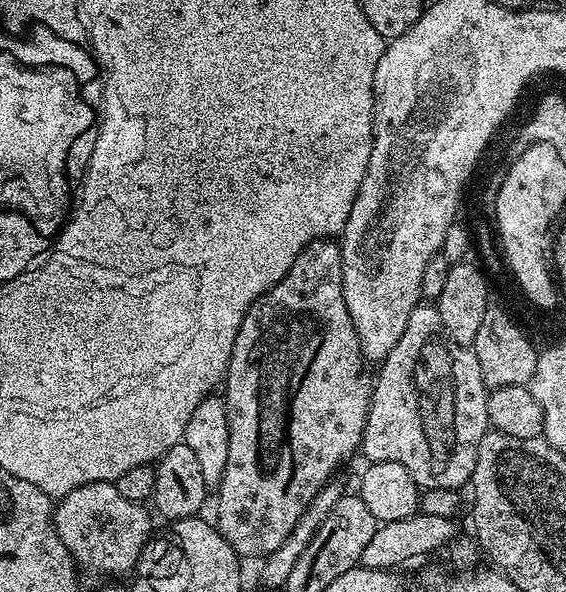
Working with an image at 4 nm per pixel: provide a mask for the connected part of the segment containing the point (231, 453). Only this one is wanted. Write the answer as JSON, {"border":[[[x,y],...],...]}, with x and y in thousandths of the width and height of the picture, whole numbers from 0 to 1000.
{"border":[[[569,404],[539,416],[539,422],[525,432],[514,458],[486,478],[436,525],[429,546],[422,552],[422,566],[415,566],[415,586],[408,593],[405,623],[394,645],[394,669],[401,688],[401,715],[405,716],[405,760],[401,762],[401,796],[394,796],[390,818],[383,833],[383,895],[408,917],[420,943],[454,941],[466,944],[502,917],[528,877],[546,860],[546,851],[564,836],[572,819],[590,811],[588,797],[625,764],[638,757],[638,738],[645,731],[645,716],[652,706],[655,676],[655,630],[648,625],[645,601],[638,598],[634,566],[627,559],[627,546],[613,525],[613,512],[606,502],[606,438],[602,417],[594,405]]]}

